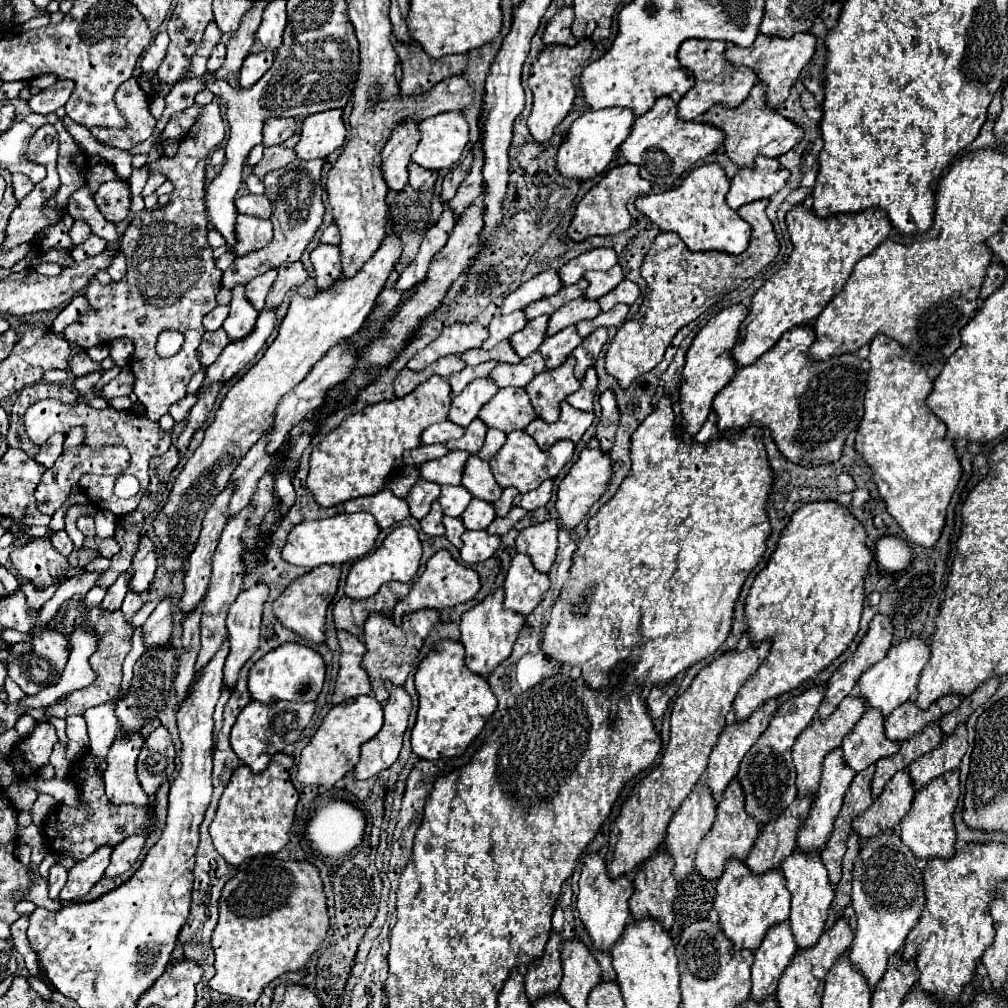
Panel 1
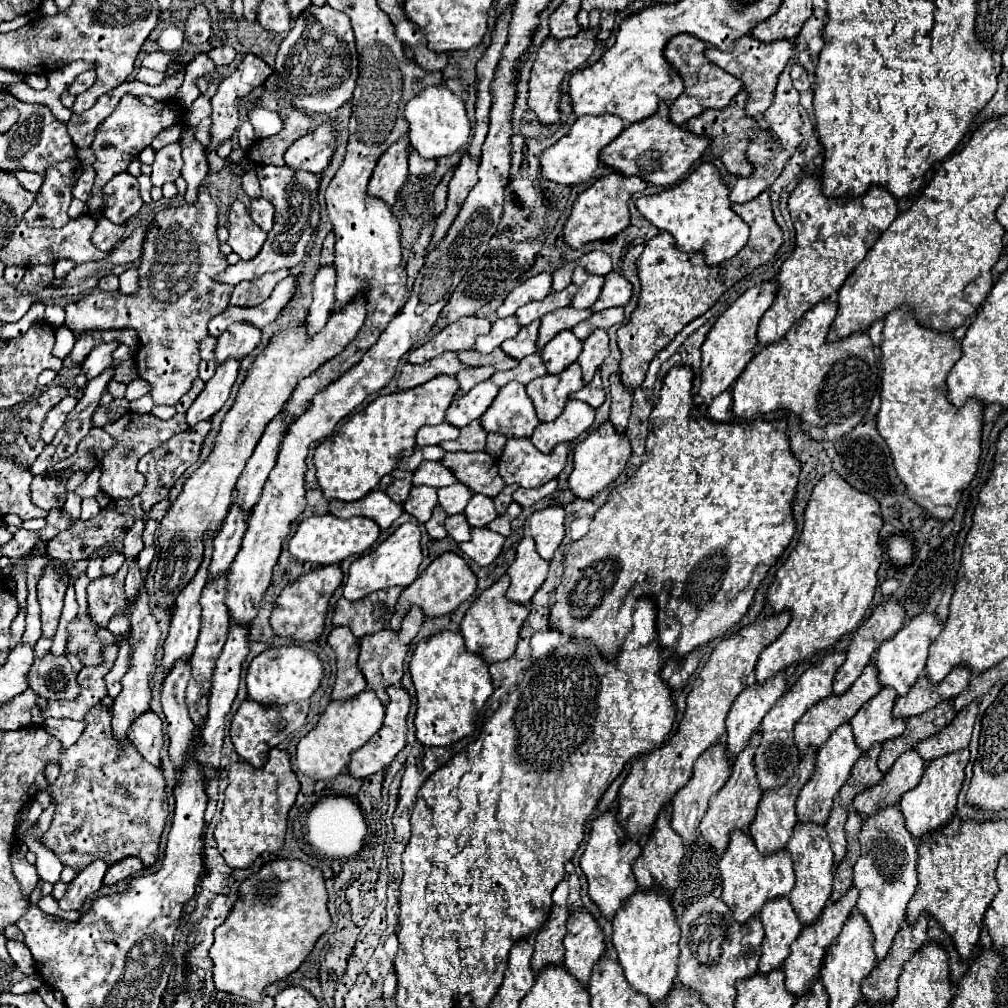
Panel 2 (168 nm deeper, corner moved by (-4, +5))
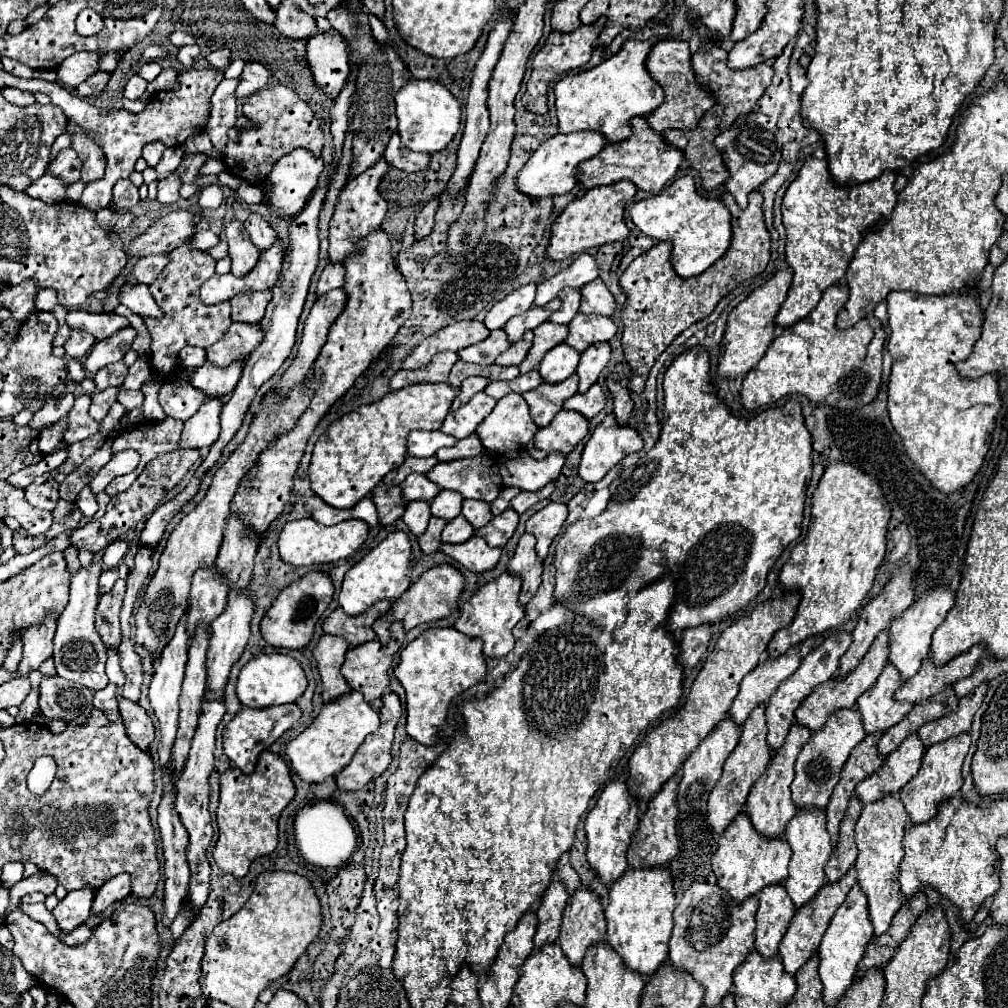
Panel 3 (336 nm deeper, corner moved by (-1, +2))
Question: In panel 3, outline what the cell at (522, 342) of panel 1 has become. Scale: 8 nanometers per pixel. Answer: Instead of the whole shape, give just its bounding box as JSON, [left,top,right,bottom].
[496,331,532,365]

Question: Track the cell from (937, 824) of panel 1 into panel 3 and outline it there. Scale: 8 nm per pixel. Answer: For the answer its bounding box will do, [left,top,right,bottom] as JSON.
[900,733,970,823]

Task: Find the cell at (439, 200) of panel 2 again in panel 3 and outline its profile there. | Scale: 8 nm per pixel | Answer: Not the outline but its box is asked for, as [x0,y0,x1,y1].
[414,199,438,241]

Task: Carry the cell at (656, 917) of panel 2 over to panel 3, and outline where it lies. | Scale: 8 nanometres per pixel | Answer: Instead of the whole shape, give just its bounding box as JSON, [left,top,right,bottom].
[606,867,676,977]

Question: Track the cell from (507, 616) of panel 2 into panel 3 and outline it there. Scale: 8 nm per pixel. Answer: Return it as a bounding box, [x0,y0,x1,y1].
[454,573,524,657]

